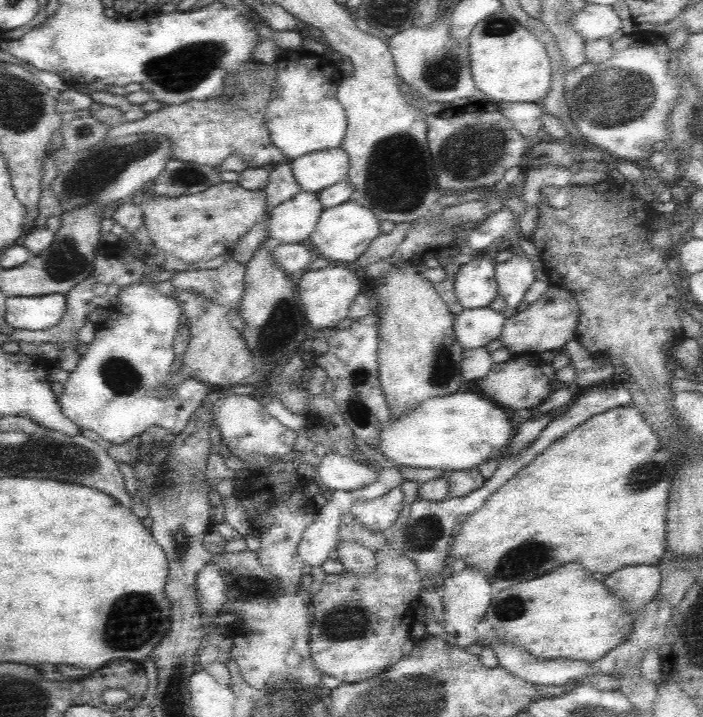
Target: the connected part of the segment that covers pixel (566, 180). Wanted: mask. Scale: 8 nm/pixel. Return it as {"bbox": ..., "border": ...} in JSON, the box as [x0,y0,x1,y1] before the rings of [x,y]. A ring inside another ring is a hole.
{"bbox":[522,166,573,206],"border":[[[547,166],[539,169],[524,170],[522,176],[523,198],[527,205],[537,206],[541,191],[545,188],[559,189],[569,186],[573,176],[570,169]]]}

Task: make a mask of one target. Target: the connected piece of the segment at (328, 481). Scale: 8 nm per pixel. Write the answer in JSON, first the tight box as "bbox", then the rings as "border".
{"bbox":[313,451,379,491],"border":[[[331,451],[326,452],[313,477],[322,488],[342,491],[355,491],[372,484],[379,471],[372,465],[358,463],[351,457],[342,457]]]}

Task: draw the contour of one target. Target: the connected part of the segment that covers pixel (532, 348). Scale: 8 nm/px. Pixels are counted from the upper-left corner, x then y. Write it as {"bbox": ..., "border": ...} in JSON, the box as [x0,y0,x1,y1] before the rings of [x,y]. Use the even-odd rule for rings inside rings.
{"bbox":[500,286,579,355],"border":[[[551,286],[549,289],[538,299],[529,304],[528,307],[514,315],[505,318],[504,326],[502,328],[502,334],[500,334],[500,340],[503,347],[506,347],[513,355],[522,352],[544,352],[545,350],[561,350],[564,351],[565,344],[574,339],[574,332],[576,332],[576,326],[579,318],[579,306],[577,300],[571,295],[569,290],[560,288],[558,286]],[[554,298],[566,298],[570,302],[570,308],[568,308],[568,314],[562,316],[562,318],[554,318],[546,312],[548,308],[548,300],[554,300]]]}

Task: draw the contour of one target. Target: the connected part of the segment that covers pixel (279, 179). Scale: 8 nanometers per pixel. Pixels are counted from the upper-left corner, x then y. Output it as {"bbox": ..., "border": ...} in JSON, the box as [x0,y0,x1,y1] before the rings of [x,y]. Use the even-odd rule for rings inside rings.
{"bbox":[264,162,303,212],"border":[[[290,162],[270,167],[269,181],[264,190],[267,197],[266,209],[268,212],[290,198],[296,197],[296,194],[303,192],[293,175]]]}

